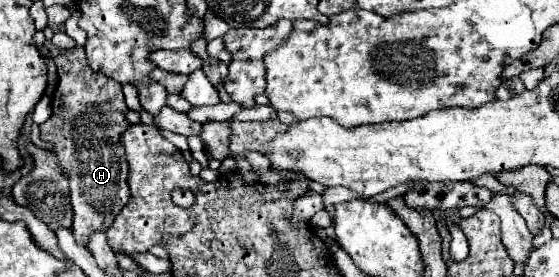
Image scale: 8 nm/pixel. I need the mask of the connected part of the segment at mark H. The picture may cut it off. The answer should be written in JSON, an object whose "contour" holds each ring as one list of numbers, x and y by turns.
{"contour":[[45,40,55,58,59,84,53,94,53,114,41,124,41,140,53,144,53,154,71,184,73,204,73,234,81,246,87,246,87,236,97,228,109,228,115,216,129,202,127,160,119,140,127,130,125,98,121,84,94,72,87,63,84,47,59,50,51,40]]}

